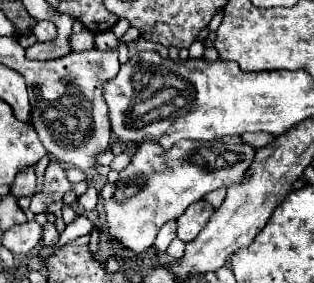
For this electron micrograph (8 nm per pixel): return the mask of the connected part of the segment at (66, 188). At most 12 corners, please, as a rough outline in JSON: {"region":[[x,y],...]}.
{"region":[[53,161],[43,179],[43,189],[31,197],[33,213],[47,207],[65,193],[83,195],[87,183],[69,183],[63,167]]}

